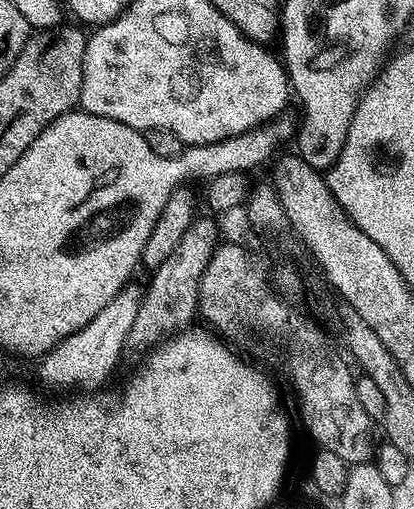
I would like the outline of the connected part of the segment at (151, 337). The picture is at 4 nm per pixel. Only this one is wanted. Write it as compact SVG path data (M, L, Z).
M207 217L195 220L188 228L188 232L184 232L180 248L176 248L174 255L164 260L164 264L160 264L149 275L150 287L141 295L136 321L132 324L132 332L128 332L126 344L131 351L133 349L153 351L171 336L185 331L189 327L186 325L196 318L200 280L204 276L204 268L208 268L208 260L214 255L214 249L220 244L218 226L213 222L213 217Z

